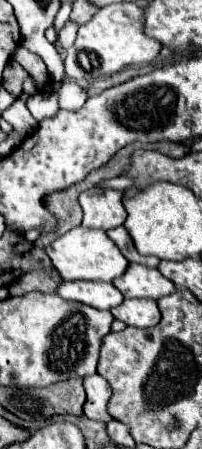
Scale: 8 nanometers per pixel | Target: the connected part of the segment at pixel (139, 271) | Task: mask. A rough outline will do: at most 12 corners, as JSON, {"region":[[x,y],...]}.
{"region":[[130,263],[112,283],[126,299],[176,291],[158,269]]}

